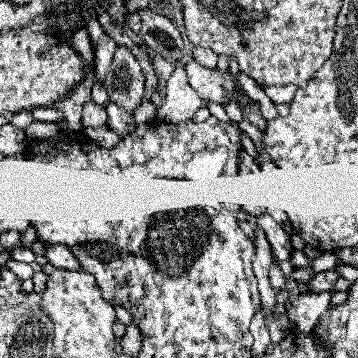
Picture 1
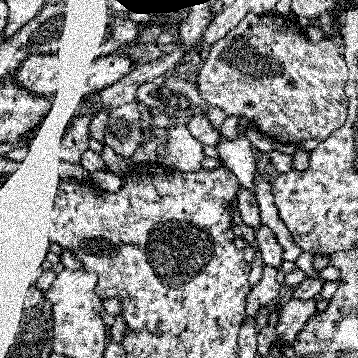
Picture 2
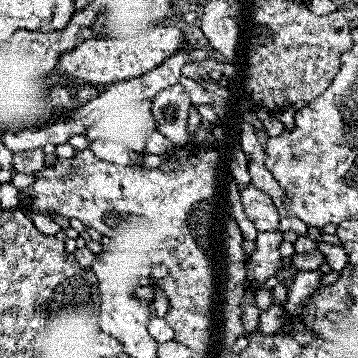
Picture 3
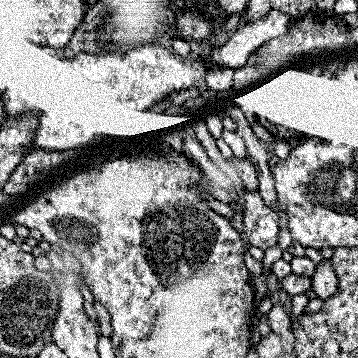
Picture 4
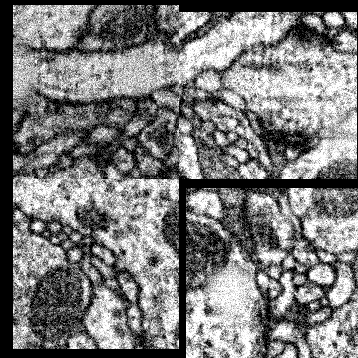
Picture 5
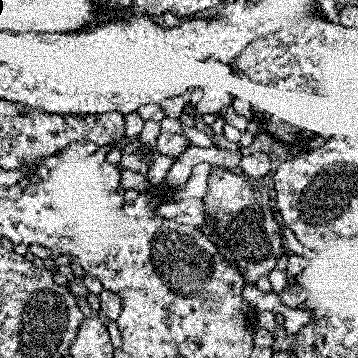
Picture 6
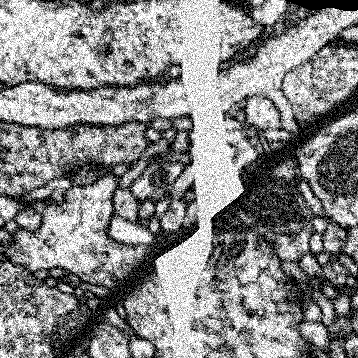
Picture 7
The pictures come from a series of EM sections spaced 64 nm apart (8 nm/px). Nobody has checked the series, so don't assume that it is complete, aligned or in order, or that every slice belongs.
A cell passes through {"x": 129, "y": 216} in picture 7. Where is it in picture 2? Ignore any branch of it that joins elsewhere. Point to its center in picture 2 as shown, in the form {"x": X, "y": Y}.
{"x": 91, "y": 162}

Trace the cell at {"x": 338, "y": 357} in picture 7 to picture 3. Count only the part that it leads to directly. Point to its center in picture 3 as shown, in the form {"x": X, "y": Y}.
{"x": 272, "y": 320}

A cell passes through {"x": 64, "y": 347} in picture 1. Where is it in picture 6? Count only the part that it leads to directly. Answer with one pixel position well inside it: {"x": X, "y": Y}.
{"x": 93, "y": 349}

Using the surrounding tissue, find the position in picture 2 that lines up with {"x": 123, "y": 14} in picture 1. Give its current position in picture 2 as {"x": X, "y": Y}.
{"x": 133, "y": 80}

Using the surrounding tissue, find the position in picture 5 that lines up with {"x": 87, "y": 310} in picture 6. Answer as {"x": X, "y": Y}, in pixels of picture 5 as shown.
{"x": 101, "y": 287}

